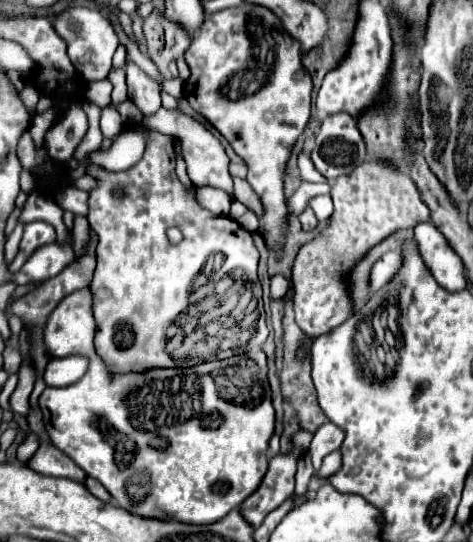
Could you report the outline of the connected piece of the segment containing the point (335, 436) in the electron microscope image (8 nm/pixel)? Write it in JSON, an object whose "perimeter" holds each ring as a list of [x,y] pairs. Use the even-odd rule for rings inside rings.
{"perimeter":[[[323,423],[315,431],[315,437],[313,437],[311,447],[309,447],[309,453],[311,453],[311,459],[313,459],[315,471],[321,467],[323,457],[329,455],[331,451],[339,449],[341,443],[343,443],[343,431],[337,425],[333,425],[333,423]]]}

